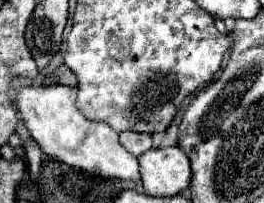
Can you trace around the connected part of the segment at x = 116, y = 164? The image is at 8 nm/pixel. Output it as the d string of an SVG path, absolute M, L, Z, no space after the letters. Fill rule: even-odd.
M64 84L50 86L22 86L16 94L16 108L30 132L46 156L62 160L74 168L80 168L102 178L140 180L138 158L130 154L120 142L118 132L104 122L88 120L74 106L76 88Z

